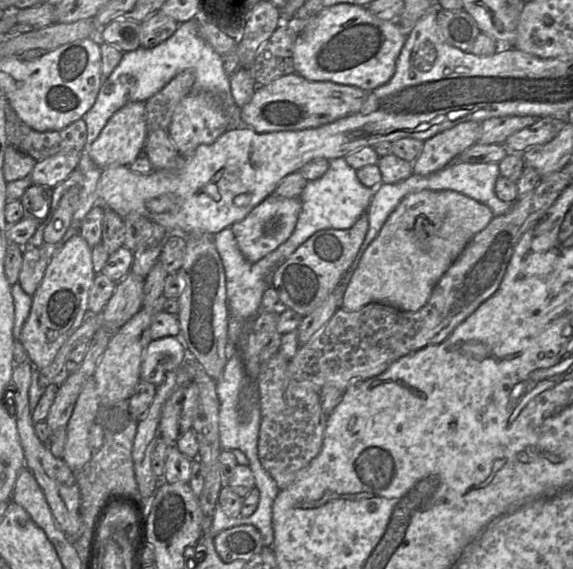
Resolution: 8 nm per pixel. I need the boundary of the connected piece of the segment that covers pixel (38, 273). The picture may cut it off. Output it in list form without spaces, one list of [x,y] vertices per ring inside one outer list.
[[[29,243],[23,248],[23,263],[17,283],[28,295],[33,296],[44,277],[50,258],[45,250],[30,246]]]

